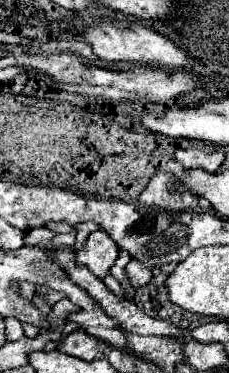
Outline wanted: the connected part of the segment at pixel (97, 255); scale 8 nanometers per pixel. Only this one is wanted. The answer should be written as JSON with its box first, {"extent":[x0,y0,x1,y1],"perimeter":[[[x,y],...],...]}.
{"extent":[77,231,119,279],"perimeter":[[[93,231],[77,251],[77,263],[87,265],[95,277],[103,279],[117,259],[117,251],[119,247],[109,235],[105,235],[103,231]]]}

